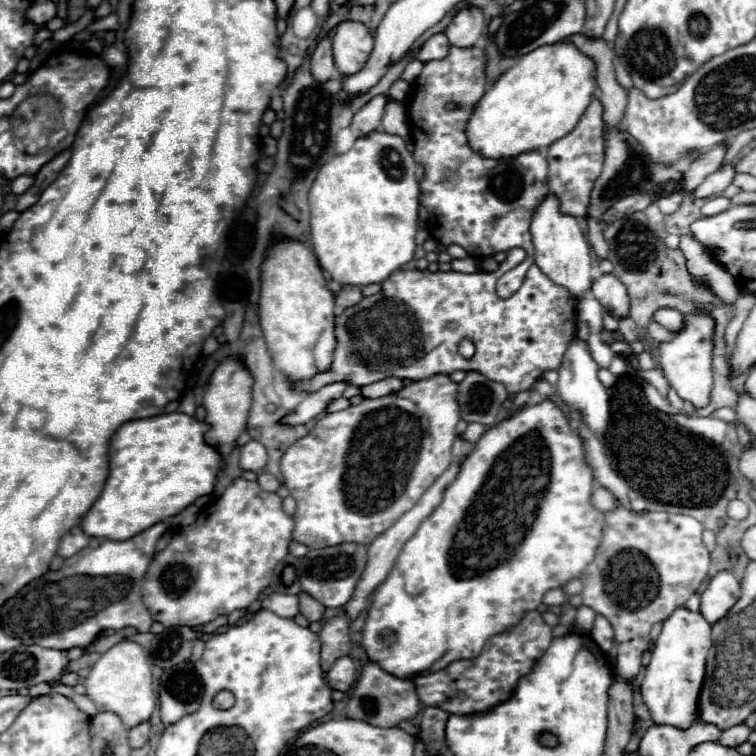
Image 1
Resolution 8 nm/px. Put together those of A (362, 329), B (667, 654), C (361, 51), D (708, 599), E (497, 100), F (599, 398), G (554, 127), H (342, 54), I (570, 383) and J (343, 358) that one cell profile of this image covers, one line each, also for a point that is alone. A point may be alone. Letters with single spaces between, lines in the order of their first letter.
A J
B
C H
D
E G
F I

